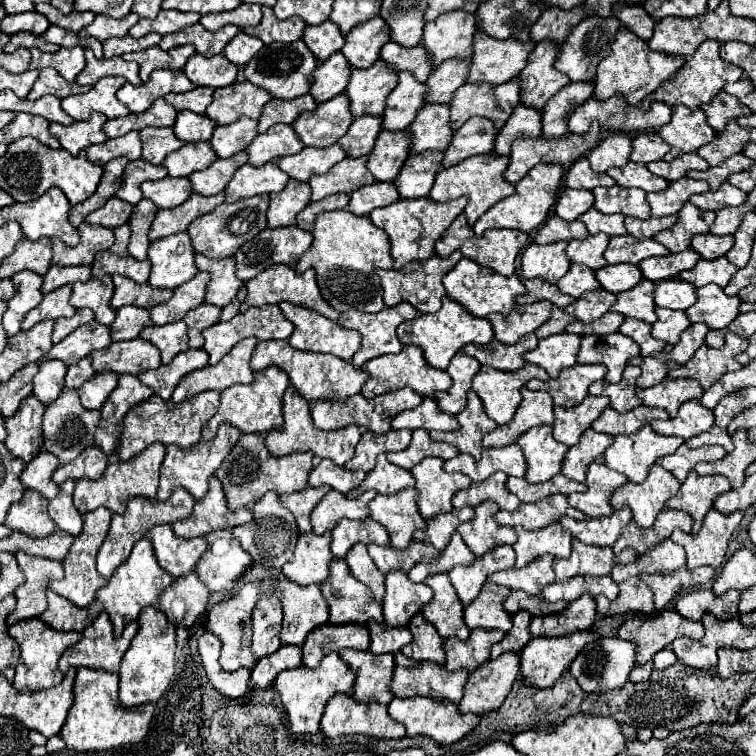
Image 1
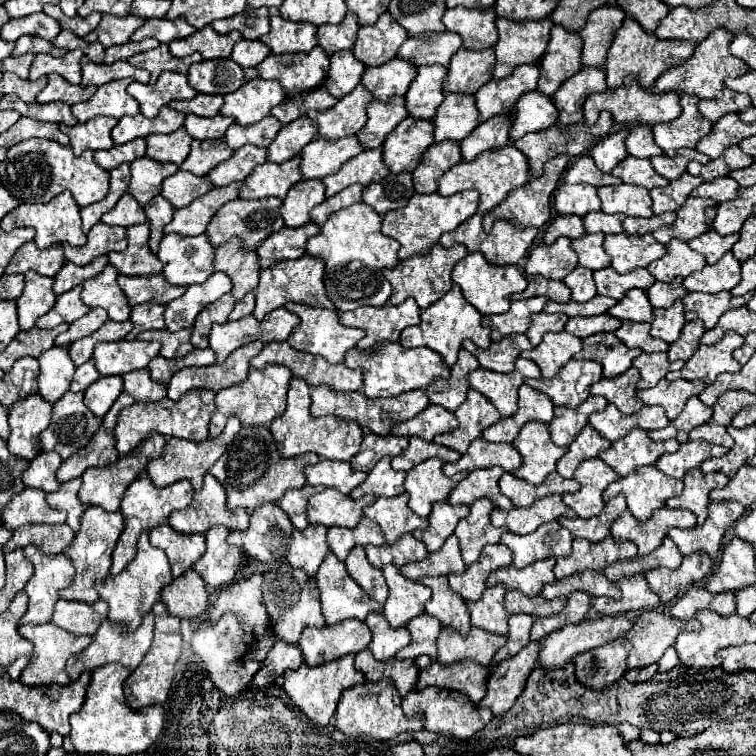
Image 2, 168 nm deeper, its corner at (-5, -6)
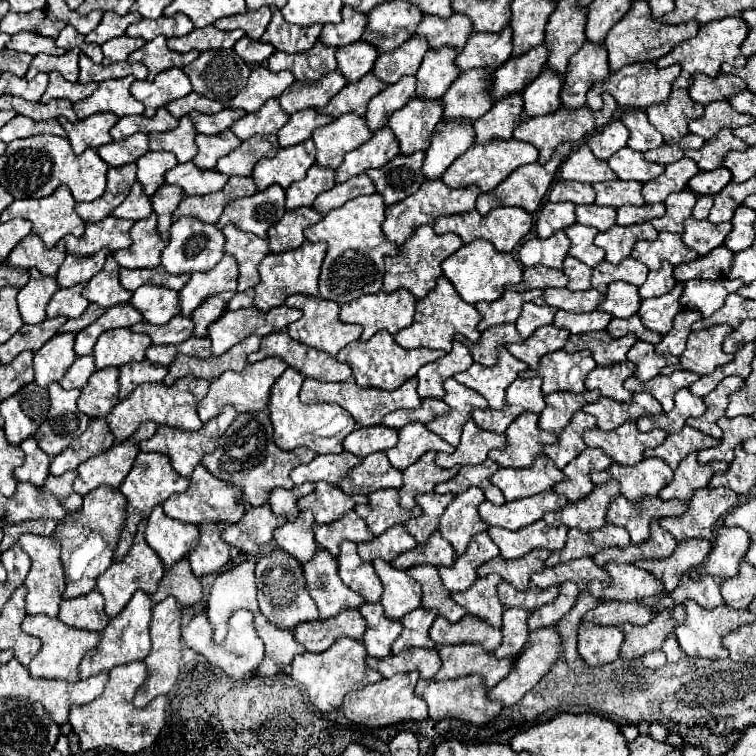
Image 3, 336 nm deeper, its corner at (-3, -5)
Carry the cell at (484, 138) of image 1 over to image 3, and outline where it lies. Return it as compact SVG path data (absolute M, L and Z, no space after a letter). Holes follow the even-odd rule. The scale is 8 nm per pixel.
M512 95L506 99L500 99L492 105L492 109L478 121L474 121L474 133L476 143L484 145L494 139L512 139L514 127L520 123L522 115L522 95Z

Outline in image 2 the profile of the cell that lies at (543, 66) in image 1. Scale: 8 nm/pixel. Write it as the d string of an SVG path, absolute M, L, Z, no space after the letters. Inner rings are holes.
M554 24L550 30L548 48L540 60L538 90L546 96L554 96L562 82L580 70L580 56L582 56L580 34L574 30L566 30L560 24Z

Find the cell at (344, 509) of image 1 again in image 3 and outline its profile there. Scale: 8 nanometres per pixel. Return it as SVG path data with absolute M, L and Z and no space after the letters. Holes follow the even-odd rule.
M316 483L314 493L302 497L298 501L298 507L302 511L312 511L316 523L334 523L342 519L352 507L358 503L368 503L366 495L344 495L340 487L334 487L330 483Z

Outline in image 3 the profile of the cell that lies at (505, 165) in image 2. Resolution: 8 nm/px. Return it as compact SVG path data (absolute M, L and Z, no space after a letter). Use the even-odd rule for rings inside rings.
M494 139L486 145L472 145L464 155L460 155L460 159L456 159L442 175L442 181L456 189L456 187L468 187L468 185L478 185L484 193L492 191L496 185L500 185L510 173L514 173L518 167L534 163L538 159L538 151L534 145L524 143L524 141L500 141Z

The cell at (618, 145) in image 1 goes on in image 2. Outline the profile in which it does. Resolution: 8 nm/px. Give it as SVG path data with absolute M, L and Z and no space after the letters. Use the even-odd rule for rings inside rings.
M618 130L614 134L608 134L606 138L602 138L592 150L590 150L590 156L594 158L596 166L602 170L602 172L612 172L612 168L624 160L628 156L626 152L626 136L628 132L626 130Z

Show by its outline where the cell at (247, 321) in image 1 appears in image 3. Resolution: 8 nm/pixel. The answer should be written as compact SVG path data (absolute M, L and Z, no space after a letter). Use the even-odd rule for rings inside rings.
M280 305L270 309L268 313L256 311L256 307L226 311L214 325L208 327L208 337L212 341L212 355L220 357L232 345L244 341L248 335L266 337L270 333L278 333L286 329L290 323L298 321L302 311Z

